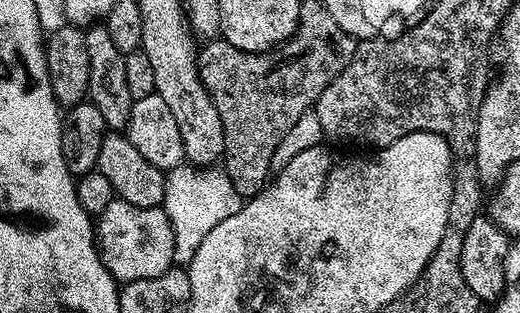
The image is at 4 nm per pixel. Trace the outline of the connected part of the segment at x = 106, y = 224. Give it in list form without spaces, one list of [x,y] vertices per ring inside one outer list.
[[[115,199],[112,203],[108,203],[108,207],[104,207],[104,211],[102,213],[97,214],[96,240],[98,243],[98,254],[102,256],[104,267],[108,267],[108,271],[113,275],[114,280],[119,283],[135,281],[136,279],[152,279],[156,275],[164,275],[164,271],[168,271],[175,264],[174,232],[172,231],[172,223],[168,219],[166,212],[164,212],[161,207],[132,207],[132,203]]]

